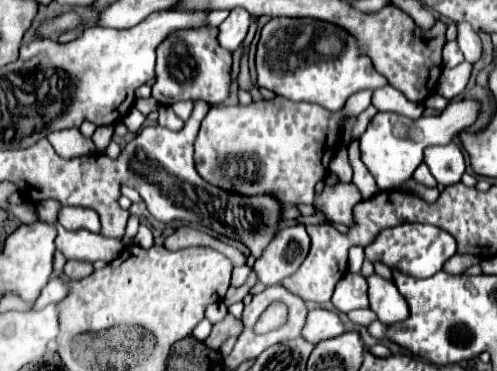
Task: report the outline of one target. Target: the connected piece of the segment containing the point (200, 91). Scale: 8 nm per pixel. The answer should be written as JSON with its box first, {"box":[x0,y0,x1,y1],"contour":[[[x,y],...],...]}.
{"box":[153,27,231,105],"contour":[[[197,27],[191,31],[175,31],[157,47],[157,75],[153,83],[153,99],[161,105],[173,105],[187,99],[203,99],[219,105],[229,93],[231,53],[219,47],[217,27]]]}

